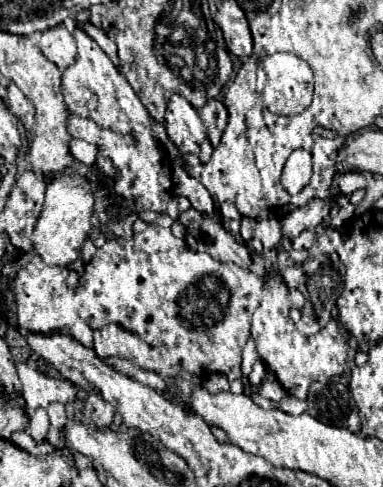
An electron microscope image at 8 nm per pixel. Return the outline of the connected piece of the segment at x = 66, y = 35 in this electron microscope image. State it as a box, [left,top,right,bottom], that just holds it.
[39,24,77,70]

